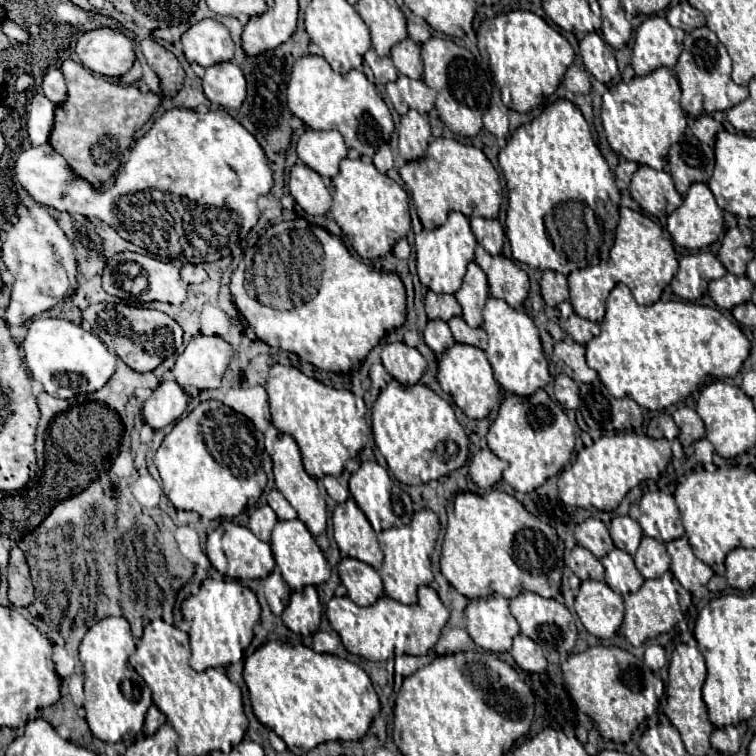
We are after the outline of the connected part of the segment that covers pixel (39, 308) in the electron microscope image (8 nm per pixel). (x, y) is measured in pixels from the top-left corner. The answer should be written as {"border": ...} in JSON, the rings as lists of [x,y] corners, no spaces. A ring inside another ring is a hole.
{"border":[[[35,204],[27,208],[27,214],[19,216],[11,230],[5,234],[1,250],[3,262],[15,276],[11,304],[5,312],[5,320],[9,326],[17,326],[33,316],[39,316],[41,312],[53,308],[55,304],[71,296],[77,288],[77,262],[73,246],[45,206]]]}

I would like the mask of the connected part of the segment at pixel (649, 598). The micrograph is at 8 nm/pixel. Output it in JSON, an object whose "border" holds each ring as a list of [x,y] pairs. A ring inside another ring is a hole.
{"border":[[[665,572],[661,578],[645,580],[639,592],[625,598],[625,620],[623,634],[633,646],[641,646],[645,640],[669,632],[680,622],[691,604],[691,593],[685,590],[671,572]]]}

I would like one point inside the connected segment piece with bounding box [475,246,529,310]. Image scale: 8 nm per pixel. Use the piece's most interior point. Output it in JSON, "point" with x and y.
{"point":[507,281]}

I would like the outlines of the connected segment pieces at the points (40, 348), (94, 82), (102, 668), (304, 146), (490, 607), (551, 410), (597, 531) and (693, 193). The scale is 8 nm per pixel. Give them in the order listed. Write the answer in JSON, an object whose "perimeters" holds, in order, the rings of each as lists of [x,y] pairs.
{"perimeters":[[[[33,318],[23,340],[25,364],[31,376],[43,384],[45,392],[59,398],[73,398],[103,388],[115,374],[117,354],[111,352],[99,336],[63,318]]],[[[65,60],[61,72],[67,80],[69,94],[55,110],[55,126],[49,136],[49,144],[65,158],[71,172],[87,180],[93,188],[103,188],[105,182],[117,174],[123,154],[135,140],[135,132],[153,116],[161,104],[161,96],[151,92],[143,94],[133,84],[111,84],[107,78],[73,60]]],[[[105,618],[91,626],[81,642],[79,656],[85,668],[85,704],[87,724],[95,738],[117,744],[133,742],[143,730],[147,708],[151,706],[151,690],[129,666],[129,656],[135,652],[129,622],[125,618]]],[[[305,130],[299,138],[297,154],[305,166],[315,170],[325,180],[331,180],[339,174],[339,162],[347,156],[347,146],[337,130]]],[[[499,594],[469,600],[465,624],[473,642],[487,652],[511,650],[511,642],[519,634],[519,624],[509,612],[509,600]]],[[[537,390],[529,400],[517,398],[509,394],[487,432],[487,444],[491,452],[505,460],[509,466],[503,470],[503,480],[515,492],[533,492],[545,484],[549,476],[561,472],[561,468],[569,462],[573,446],[575,446],[575,432],[565,416],[563,408],[553,402],[545,390]]],[[[589,518],[581,522],[575,528],[575,538],[583,548],[587,548],[597,558],[603,558],[603,554],[609,554],[615,548],[607,526],[597,518]]],[[[703,182],[691,184],[683,204],[667,218],[667,232],[671,234],[673,242],[687,250],[699,250],[711,246],[723,234],[723,210],[717,206],[715,196],[711,194],[709,186]]]]}

